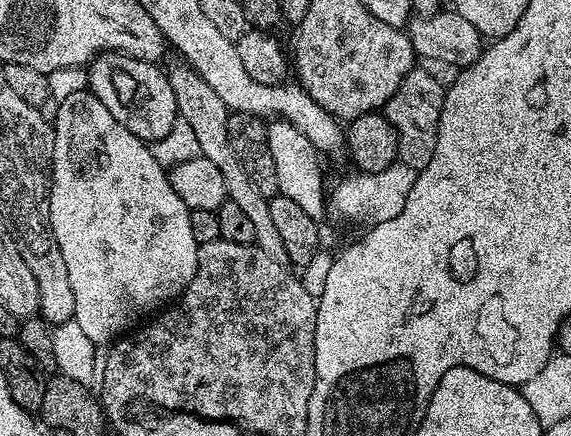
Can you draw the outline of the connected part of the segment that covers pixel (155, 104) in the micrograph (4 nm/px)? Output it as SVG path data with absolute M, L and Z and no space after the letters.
M103 51L95 54L88 64L90 83L88 89L99 99L124 129L136 133L136 137L153 141L168 137L178 118L176 93L168 85L168 77L161 66L133 59L121 51Z

